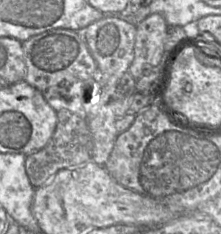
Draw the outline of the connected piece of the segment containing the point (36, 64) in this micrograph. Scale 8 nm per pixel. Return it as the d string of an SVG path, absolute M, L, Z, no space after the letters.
M51 29L22 42L26 75L24 81L36 88L56 111L66 109L86 119L85 96L95 100L101 91L102 74L81 33Z

